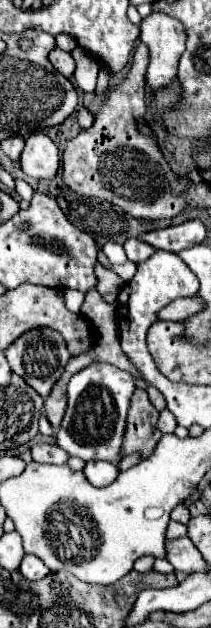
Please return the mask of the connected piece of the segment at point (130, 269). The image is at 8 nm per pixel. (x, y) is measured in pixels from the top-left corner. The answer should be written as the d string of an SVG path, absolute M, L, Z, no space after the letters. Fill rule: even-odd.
M98 252L98 260L104 264L104 266L116 274L118 274L125 282L129 282L135 275L137 266L135 263L127 261L122 265L112 265L106 260L106 256L102 256L102 252Z

